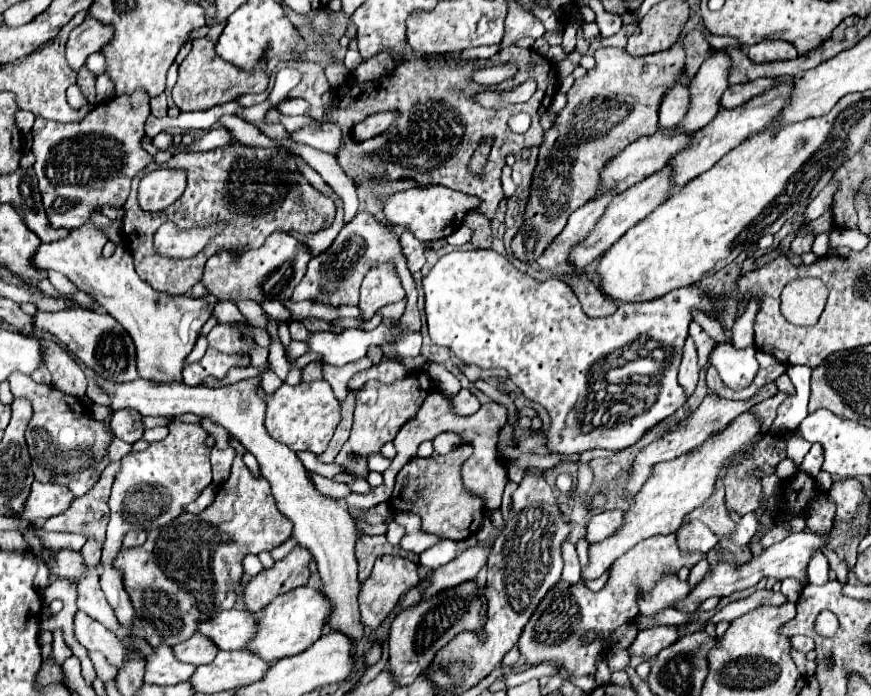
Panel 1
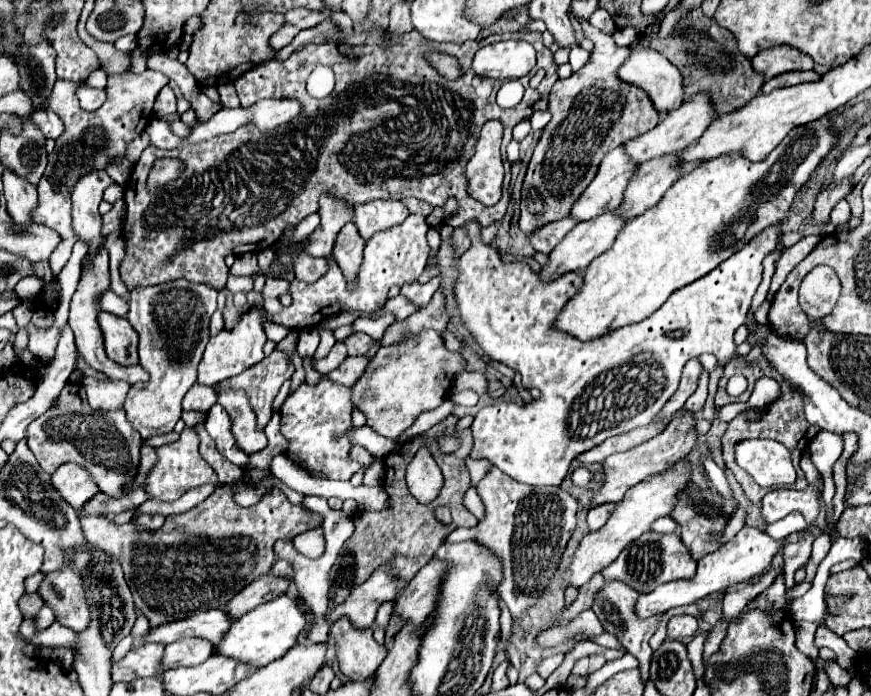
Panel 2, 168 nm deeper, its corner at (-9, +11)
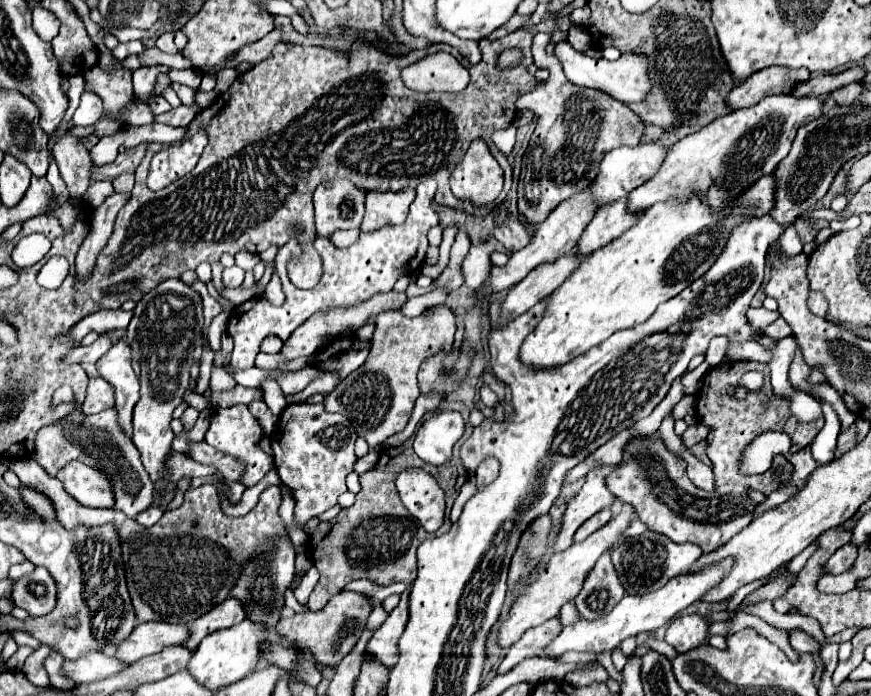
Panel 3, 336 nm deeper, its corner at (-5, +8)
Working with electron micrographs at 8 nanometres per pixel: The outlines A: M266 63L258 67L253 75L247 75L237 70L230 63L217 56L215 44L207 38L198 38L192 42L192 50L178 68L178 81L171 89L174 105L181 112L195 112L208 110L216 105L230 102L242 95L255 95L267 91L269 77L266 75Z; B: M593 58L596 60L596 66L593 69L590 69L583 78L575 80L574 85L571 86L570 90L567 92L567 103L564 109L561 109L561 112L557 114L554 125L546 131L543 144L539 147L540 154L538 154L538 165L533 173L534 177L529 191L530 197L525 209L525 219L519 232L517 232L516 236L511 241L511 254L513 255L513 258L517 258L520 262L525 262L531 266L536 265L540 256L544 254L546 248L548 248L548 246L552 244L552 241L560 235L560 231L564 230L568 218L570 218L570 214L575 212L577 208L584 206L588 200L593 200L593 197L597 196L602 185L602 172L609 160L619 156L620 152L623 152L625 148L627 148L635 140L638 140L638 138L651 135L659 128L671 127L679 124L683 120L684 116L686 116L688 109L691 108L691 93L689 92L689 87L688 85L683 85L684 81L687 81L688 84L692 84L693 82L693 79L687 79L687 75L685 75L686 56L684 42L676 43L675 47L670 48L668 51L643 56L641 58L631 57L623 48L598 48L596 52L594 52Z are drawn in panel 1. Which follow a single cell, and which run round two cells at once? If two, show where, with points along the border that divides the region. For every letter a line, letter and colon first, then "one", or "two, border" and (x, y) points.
A: one
B: two, border (682, 85), (676, 84), (663, 97), (658, 110), (659, 127)

